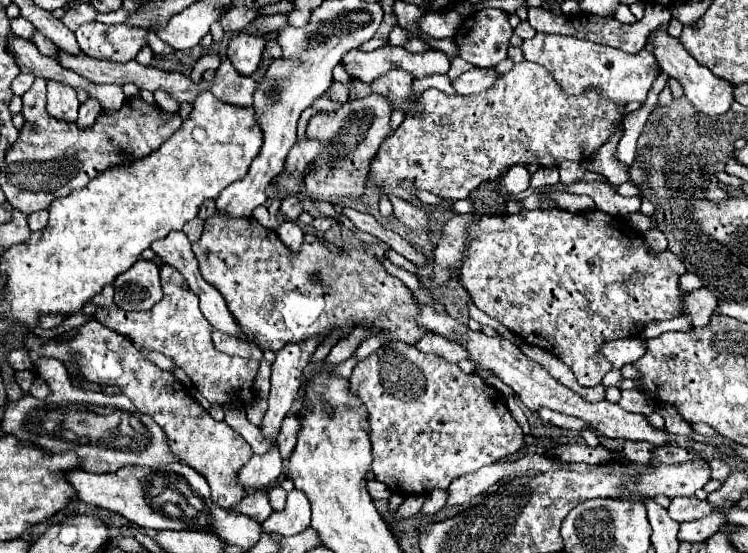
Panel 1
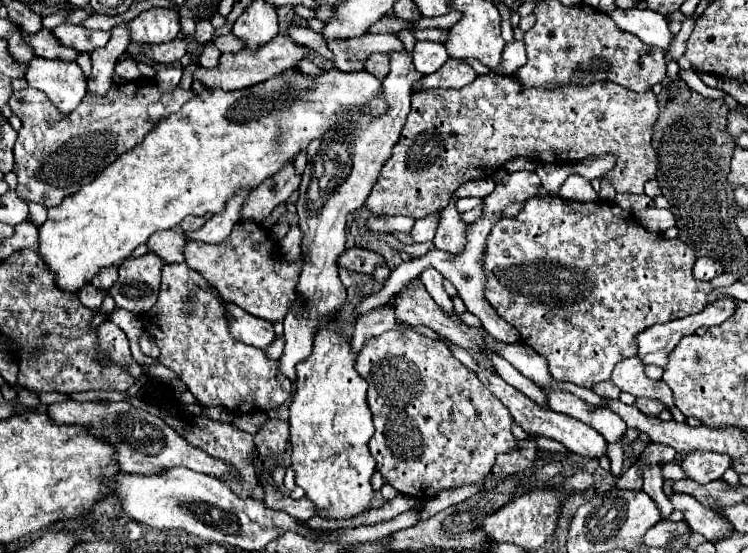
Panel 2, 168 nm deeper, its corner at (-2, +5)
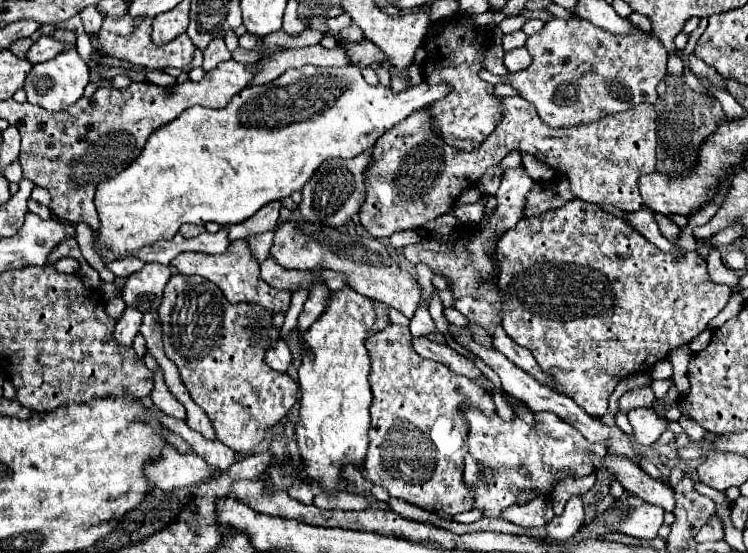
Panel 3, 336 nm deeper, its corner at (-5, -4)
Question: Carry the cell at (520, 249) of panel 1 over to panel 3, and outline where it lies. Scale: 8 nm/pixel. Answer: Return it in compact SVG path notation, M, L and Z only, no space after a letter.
M572 199L564 207L556 211L548 211L540 217L526 217L518 221L514 229L508 229L502 239L498 241L498 261L500 261L500 273L498 273L498 287L502 291L502 327L518 345L532 351L538 365L554 377L558 383L558 391L572 397L588 415L602 417L608 409L608 397L612 395L618 381L622 381L628 375L636 373L648 373L658 361L666 359L672 349L678 349L682 345L688 345L696 335L700 335L710 319L714 319L728 303L732 289L728 285L720 285L710 281L708 277L708 265L706 259L698 257L698 253L688 253L686 257L678 257L672 253L660 251L656 245L652 245L648 239L644 239L636 229L632 229L624 219L604 211L600 205L586 203L582 199Z

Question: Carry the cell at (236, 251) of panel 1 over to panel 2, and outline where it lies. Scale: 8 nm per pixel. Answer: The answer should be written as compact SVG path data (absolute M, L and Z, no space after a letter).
M241 220L239 224L235 224L229 238L221 244L189 240L185 254L187 266L207 278L207 282L215 286L225 302L233 302L257 318L263 318L267 322L283 322L289 310L295 308L295 312L301 314L305 308L303 298L299 298L295 290L303 266L303 256L291 262L283 260L273 232L259 222Z

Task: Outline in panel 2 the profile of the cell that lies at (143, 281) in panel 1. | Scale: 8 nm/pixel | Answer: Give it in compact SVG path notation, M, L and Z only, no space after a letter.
M153 252L125 260L125 264L119 266L119 280L109 290L117 308L145 314L157 302L163 264Z

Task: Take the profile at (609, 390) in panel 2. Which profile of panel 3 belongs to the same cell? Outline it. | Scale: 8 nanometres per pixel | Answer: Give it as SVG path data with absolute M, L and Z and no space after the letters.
M650 385L636 387L620 397L620 411L628 413L634 407L650 407L654 401L656 401L656 397L654 397L654 391Z

